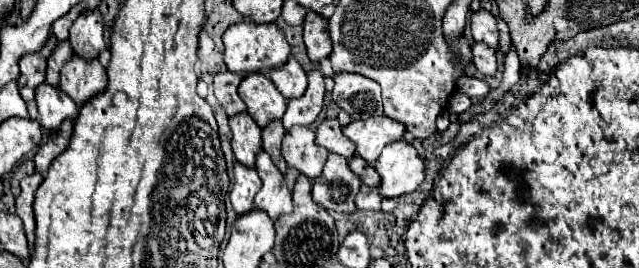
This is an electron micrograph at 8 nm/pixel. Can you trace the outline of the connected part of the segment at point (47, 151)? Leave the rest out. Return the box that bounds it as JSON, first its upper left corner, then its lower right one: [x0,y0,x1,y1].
[35,121,73,173]

